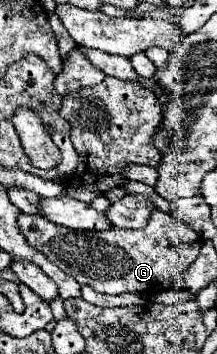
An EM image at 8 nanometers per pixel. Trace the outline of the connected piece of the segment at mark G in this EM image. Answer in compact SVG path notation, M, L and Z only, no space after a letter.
M155 209L151 213L151 219L145 229L107 229L107 231L73 231L65 229L61 225L51 223L49 219L41 215L25 215L21 213L17 217L17 225L21 225L21 233L25 235L27 243L41 251L51 263L55 263L61 271L65 271L69 277L73 277L81 285L89 285L91 289L107 295L121 295L121 293L159 293L165 291L165 285L173 285L173 279L179 279L187 267L197 259L201 237L199 233L193 233L193 229L177 219L173 219L169 213L163 213Z

